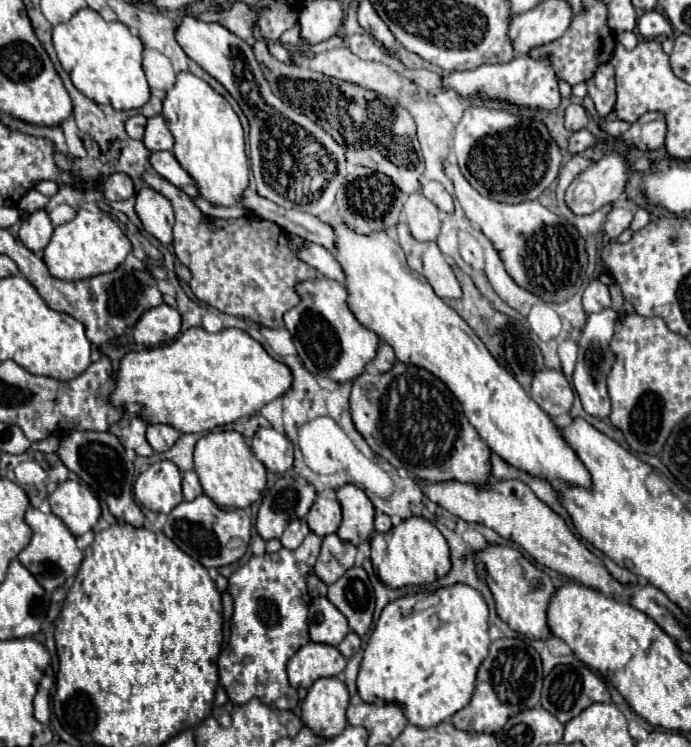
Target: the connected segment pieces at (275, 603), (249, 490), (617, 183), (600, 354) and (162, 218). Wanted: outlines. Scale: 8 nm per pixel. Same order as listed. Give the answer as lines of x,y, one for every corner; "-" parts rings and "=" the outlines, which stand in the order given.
309,533
299,549
279,549
277,553
251,557
229,577
233,597
231,637
219,655
219,683
233,703
247,703
257,697
269,707
291,707
297,701
295,689
287,681
287,661
305,643
309,643
307,613
309,603
307,575
313,573
321,537
=
217,431
203,435
195,445
195,473
205,495
221,509
245,509
261,499
267,483
265,465
251,453
245,437
237,431
=
609,153
597,163
591,163
565,193
565,203
575,215
591,215
603,205
615,203
627,181
625,159
617,153
=
613,309
591,313
587,317
587,323
581,331
579,341
577,341
579,355
577,355
577,365
573,371
573,387
583,403
583,409
589,415
599,417
599,419
603,419
611,413
611,401
609,401
609,393
607,393
607,373
611,371
611,365
615,363
615,355
609,349
615,321
617,321
617,313
=
141,187
135,195
135,211
143,223
143,229
159,239
163,245
171,243
171,229
175,223
171,201
151,187

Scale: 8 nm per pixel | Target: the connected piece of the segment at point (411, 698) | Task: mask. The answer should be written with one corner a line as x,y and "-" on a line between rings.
469,585
439,587
434,591
420,591
415,595
399,597
385,605
381,617
369,637
363,653
357,689
365,703
399,703
403,705
409,723
427,729
443,719
449,719
463,709
475,689
477,669
489,653
489,607
483,595

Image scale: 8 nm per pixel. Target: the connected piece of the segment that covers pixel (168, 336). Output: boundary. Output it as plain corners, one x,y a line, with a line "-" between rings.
167,303
157,305
155,309
147,309
143,317
133,325
133,337
139,345
155,347
173,341
181,331
181,315
175,307

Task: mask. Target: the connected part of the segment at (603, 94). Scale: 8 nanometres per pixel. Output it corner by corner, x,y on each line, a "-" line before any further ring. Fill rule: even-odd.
601,63
591,81
587,81
589,95
601,117
607,117
615,105
615,75
611,63

